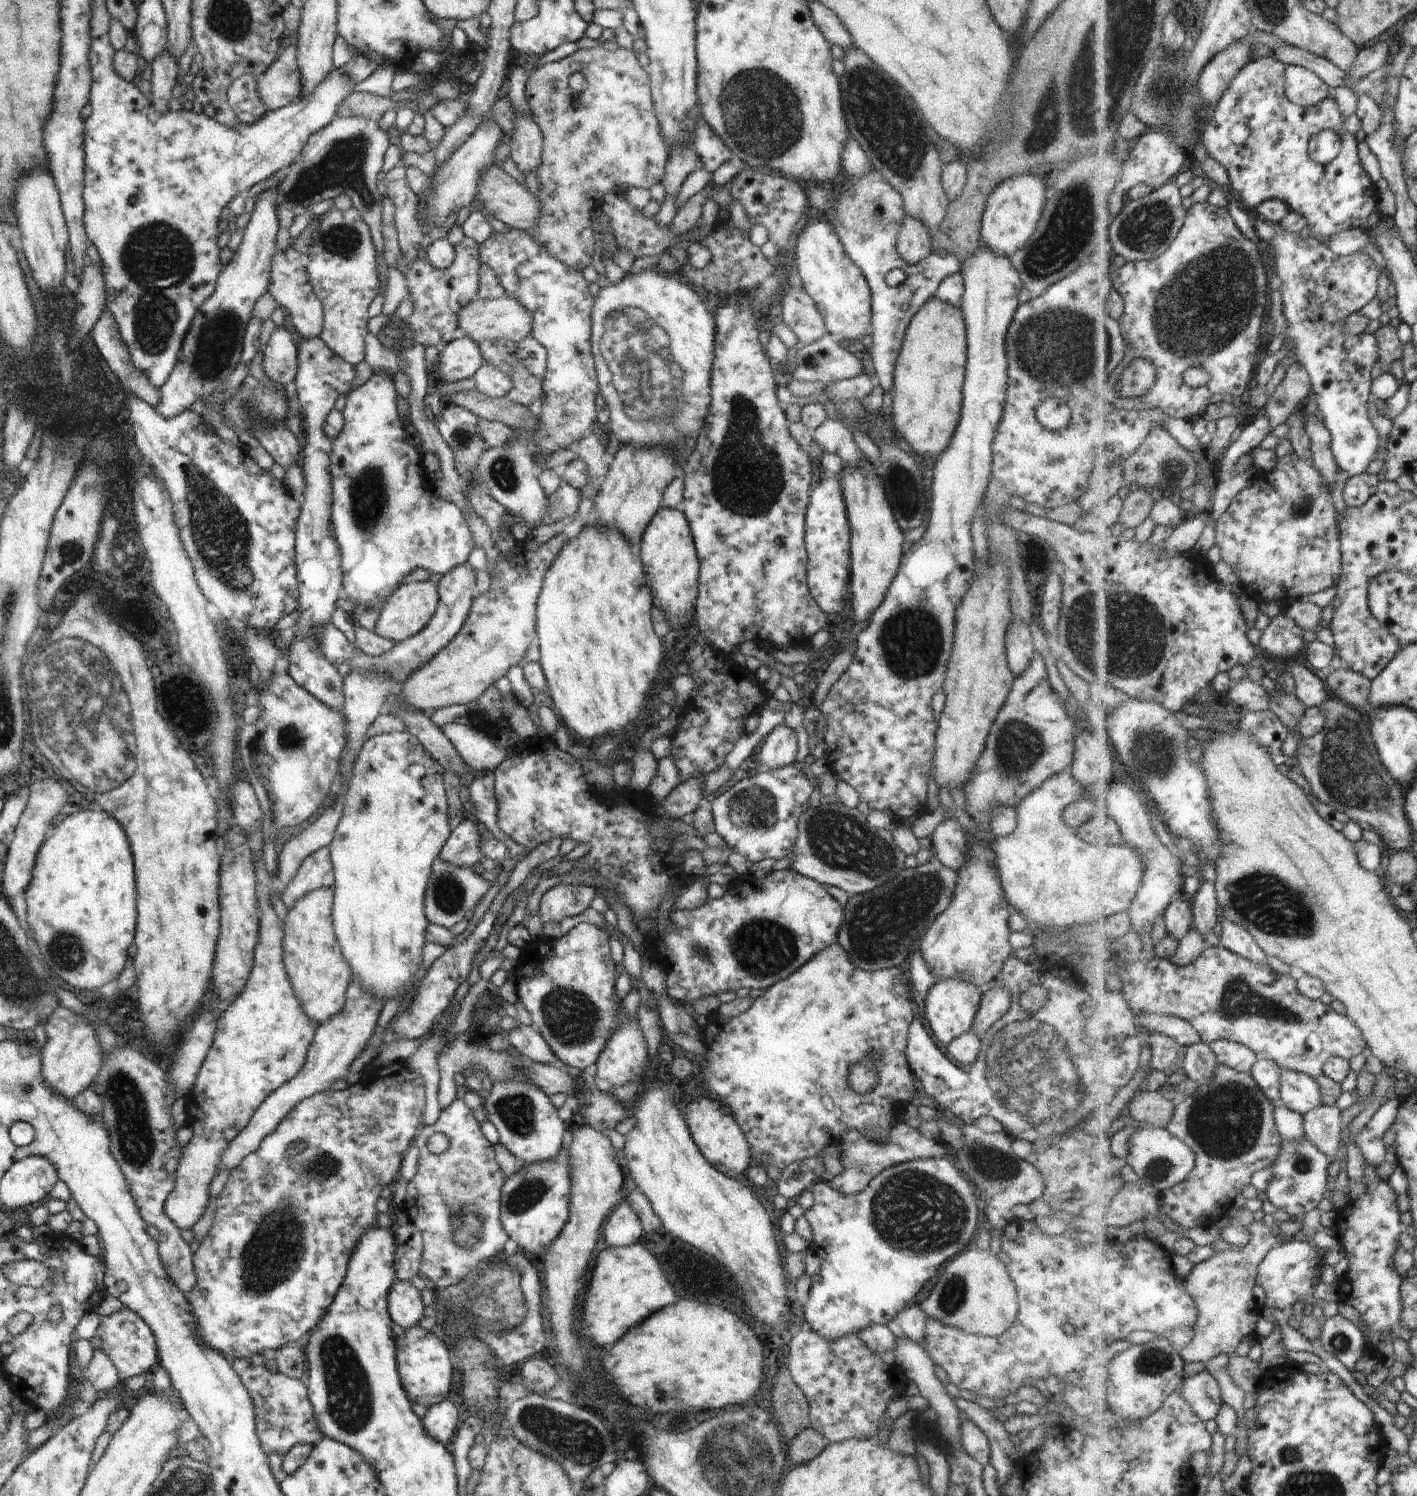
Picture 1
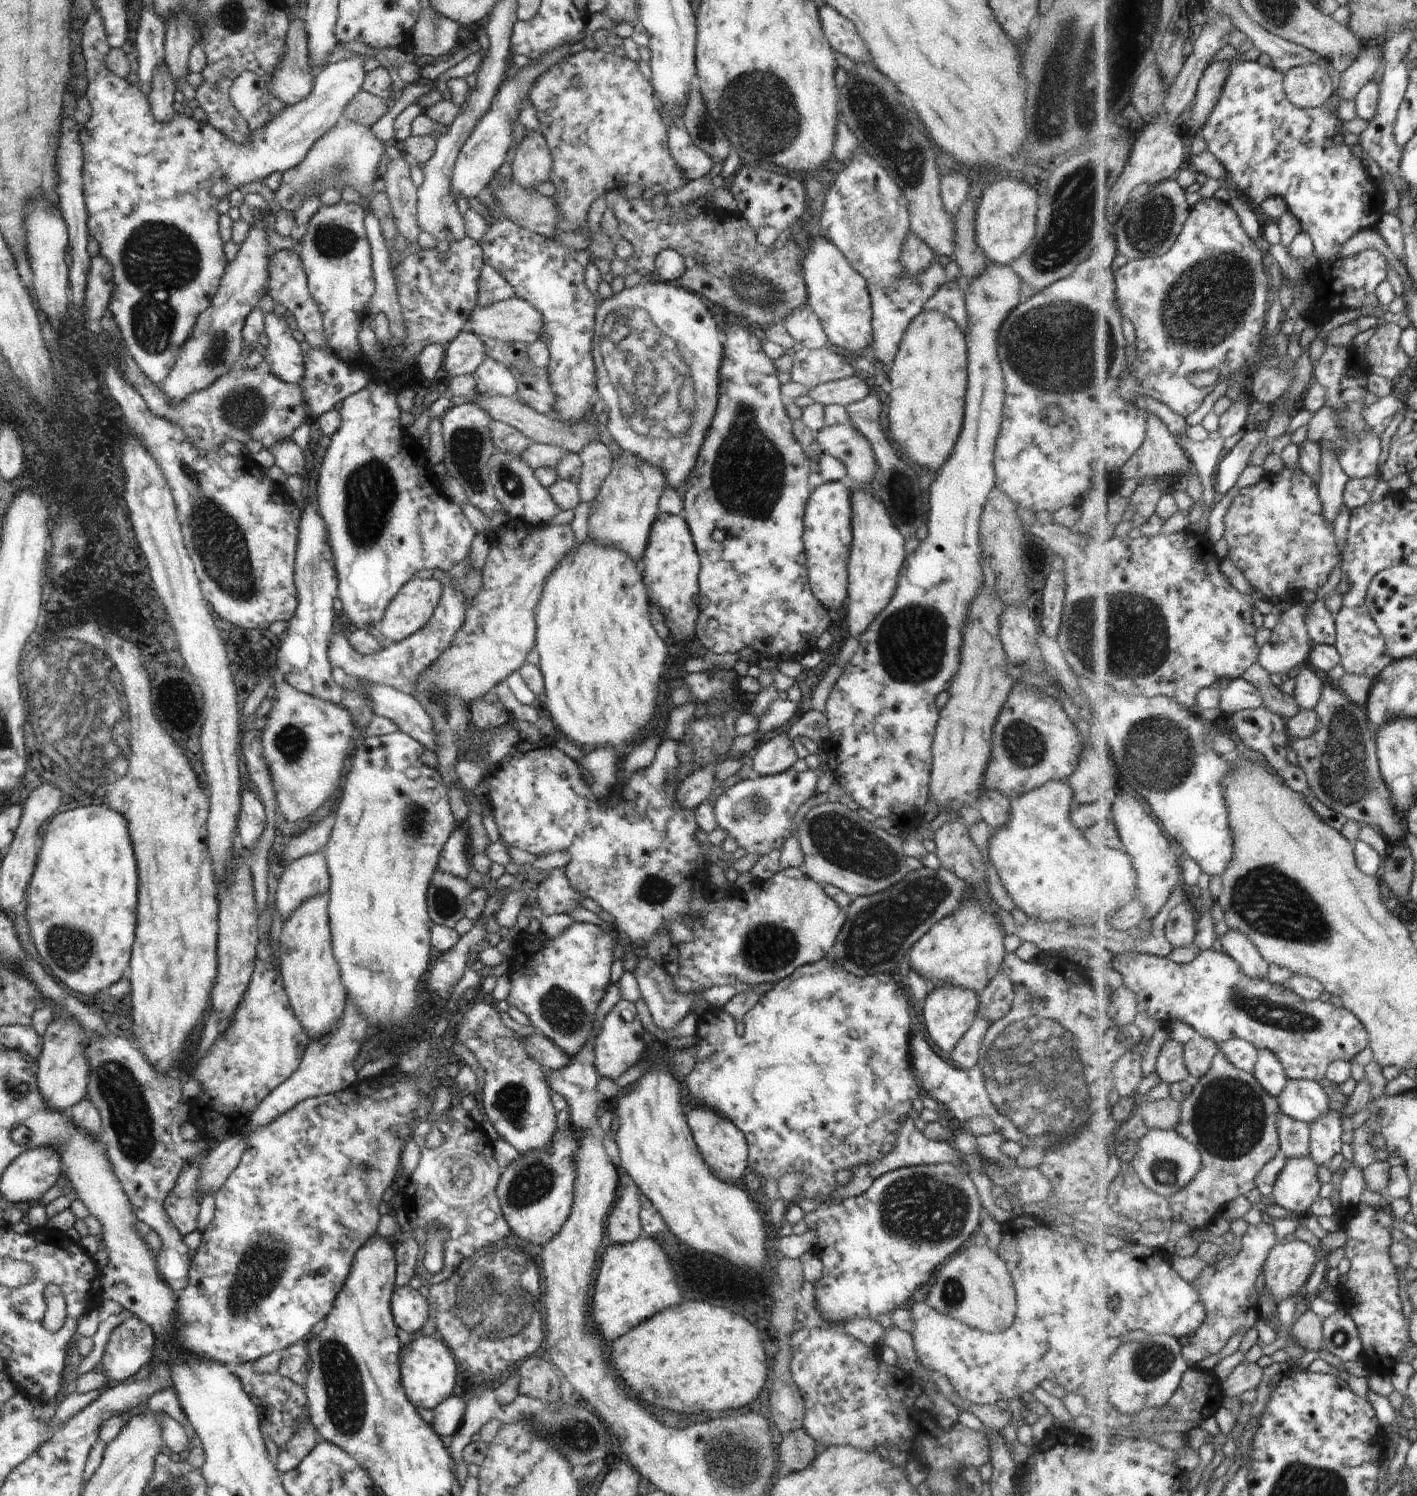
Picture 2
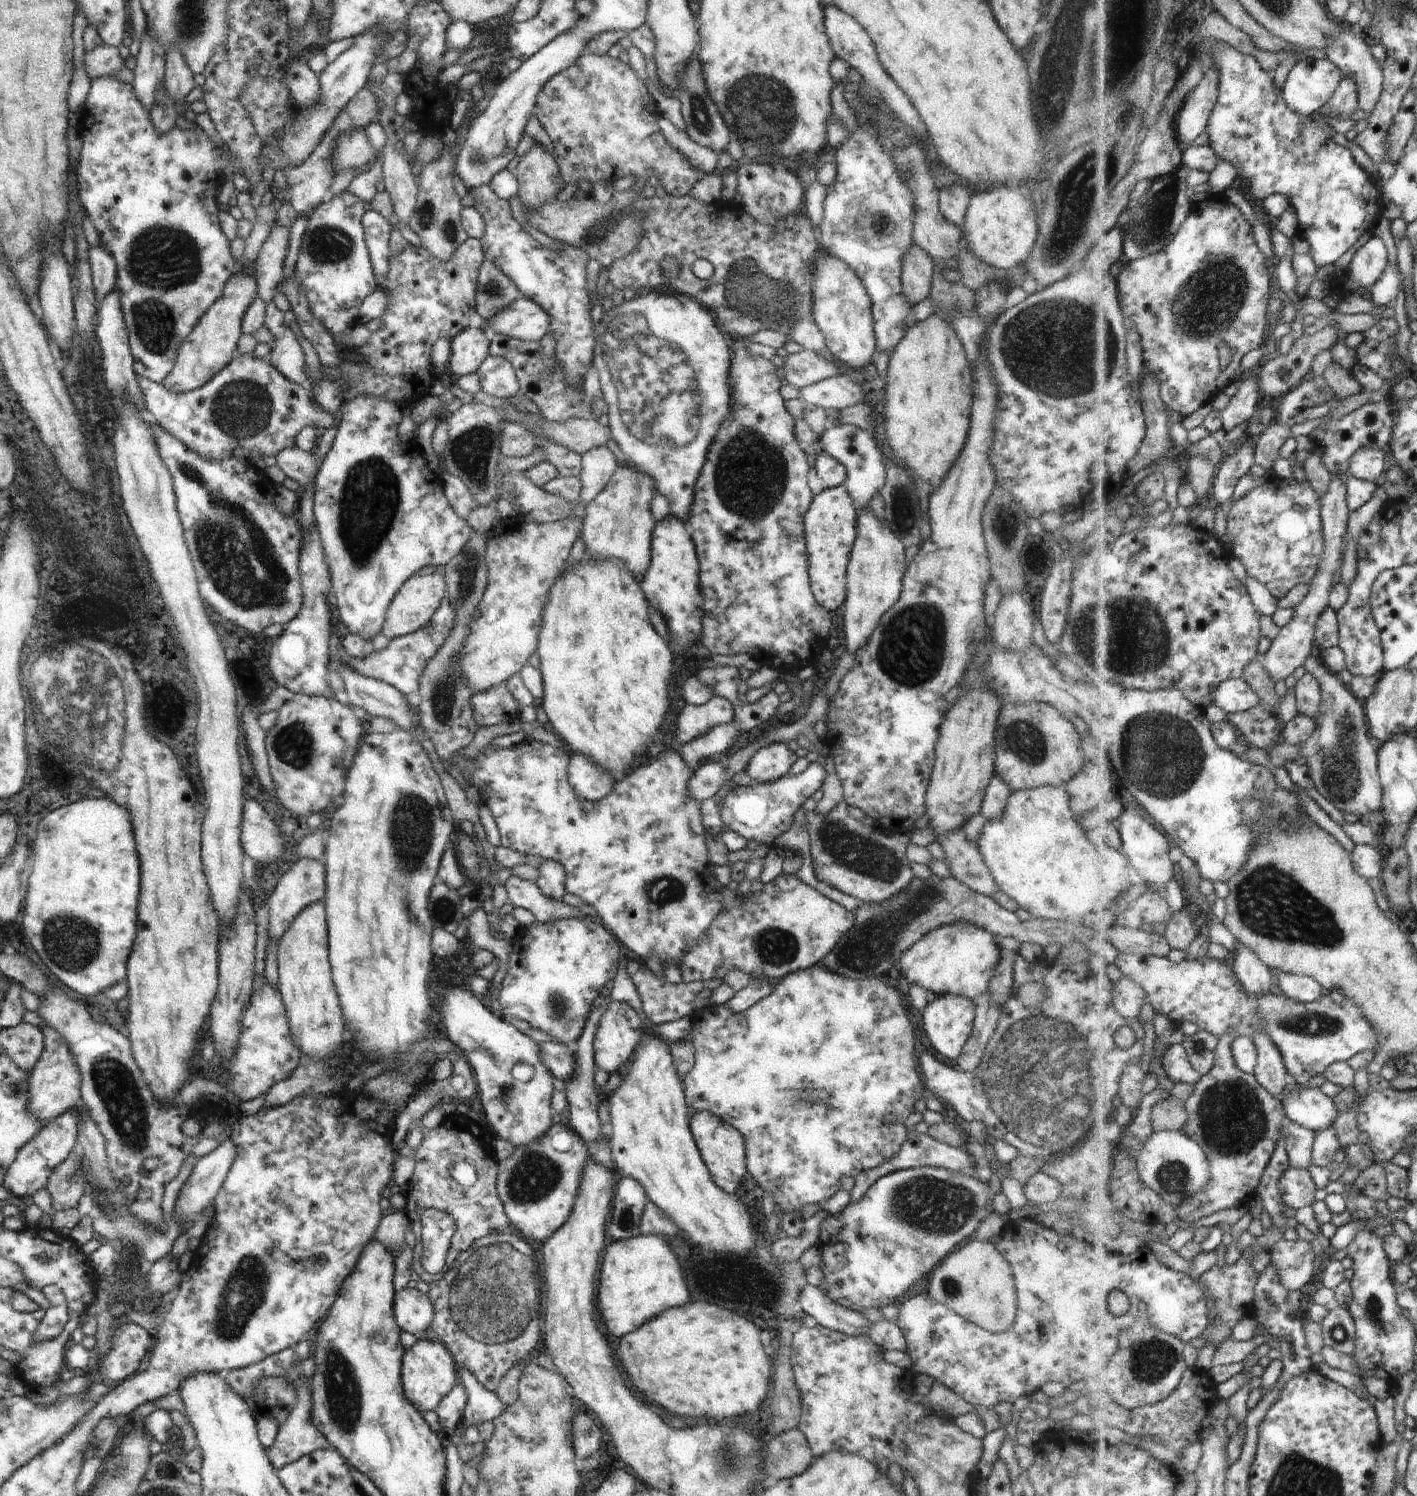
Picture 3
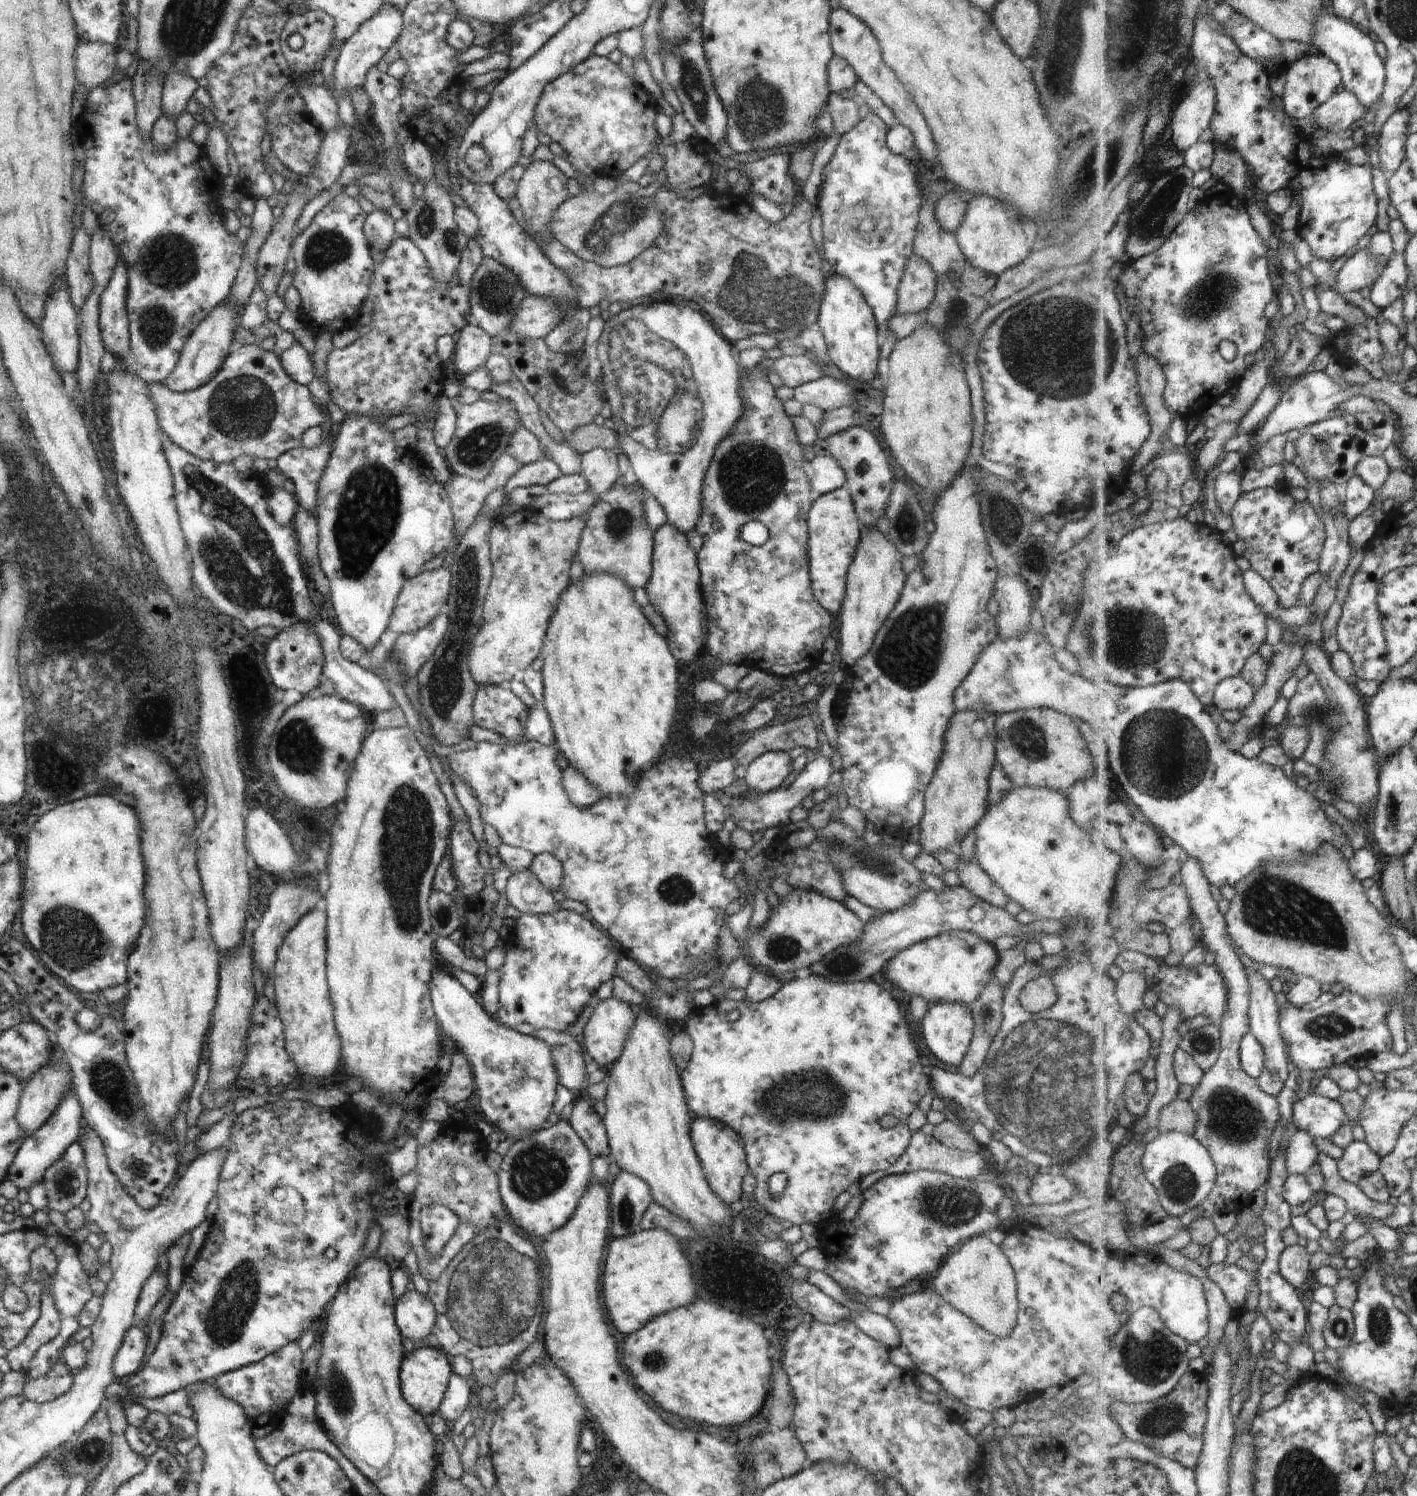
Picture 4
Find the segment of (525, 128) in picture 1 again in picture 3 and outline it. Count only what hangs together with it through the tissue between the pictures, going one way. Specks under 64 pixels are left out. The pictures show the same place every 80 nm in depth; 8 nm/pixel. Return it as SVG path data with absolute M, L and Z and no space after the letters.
M534 145L521 157L517 156L520 161L516 162L513 174L518 181L518 198L523 202L527 209L539 210L539 206L546 201L556 200L557 192L564 188L564 182L559 174L559 168L555 158L546 151L543 145Z

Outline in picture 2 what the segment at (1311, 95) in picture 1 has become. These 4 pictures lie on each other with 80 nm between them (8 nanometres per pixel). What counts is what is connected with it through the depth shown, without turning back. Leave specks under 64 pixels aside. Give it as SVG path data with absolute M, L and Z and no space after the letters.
M1308 65L1289 70L1285 89L1290 100L1302 108L1324 106L1336 91L1333 78L1323 65Z

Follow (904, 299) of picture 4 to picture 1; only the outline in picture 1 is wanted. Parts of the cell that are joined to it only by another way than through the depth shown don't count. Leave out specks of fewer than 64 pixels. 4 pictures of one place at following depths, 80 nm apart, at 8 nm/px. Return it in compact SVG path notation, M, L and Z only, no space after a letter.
M906 214L897 232L896 248L898 254L910 264L916 264L931 252L931 234L920 219Z

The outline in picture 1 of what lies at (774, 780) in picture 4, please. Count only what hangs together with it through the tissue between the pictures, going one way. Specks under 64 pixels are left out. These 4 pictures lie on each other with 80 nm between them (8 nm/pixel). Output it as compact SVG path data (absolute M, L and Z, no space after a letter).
M784 722L765 736L757 760L761 762L761 769L777 769L792 765L796 762L796 749L795 730L788 727Z

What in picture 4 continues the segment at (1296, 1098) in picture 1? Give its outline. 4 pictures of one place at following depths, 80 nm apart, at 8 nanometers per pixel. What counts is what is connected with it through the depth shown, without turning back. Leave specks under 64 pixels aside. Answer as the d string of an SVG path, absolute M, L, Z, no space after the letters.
M1317 1092L1299 1099L1293 1107L1293 1116L1298 1128L1321 1139L1331 1139L1346 1121L1350 1121L1339 1100L1319 1095Z

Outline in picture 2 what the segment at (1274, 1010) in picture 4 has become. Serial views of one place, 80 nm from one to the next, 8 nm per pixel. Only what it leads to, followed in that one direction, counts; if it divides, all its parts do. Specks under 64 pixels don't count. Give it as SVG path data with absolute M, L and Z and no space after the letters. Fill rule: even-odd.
M1224 928L1221 941L1224 950L1239 960L1243 971L1254 978L1268 978L1270 963L1248 935L1241 930ZM1269 1050L1261 1051L1255 1075L1261 1085L1277 1099L1286 1090L1290 1079L1282 1061Z

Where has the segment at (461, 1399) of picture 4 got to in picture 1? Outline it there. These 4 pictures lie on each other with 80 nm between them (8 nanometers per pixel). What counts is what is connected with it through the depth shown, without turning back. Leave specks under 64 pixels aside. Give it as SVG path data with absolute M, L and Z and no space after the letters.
M447 1397L442 1402L427 1408L426 1414L421 1418L421 1423L430 1436L434 1436L437 1441L449 1446L457 1430L458 1418L463 1415L464 1412L457 1400Z

